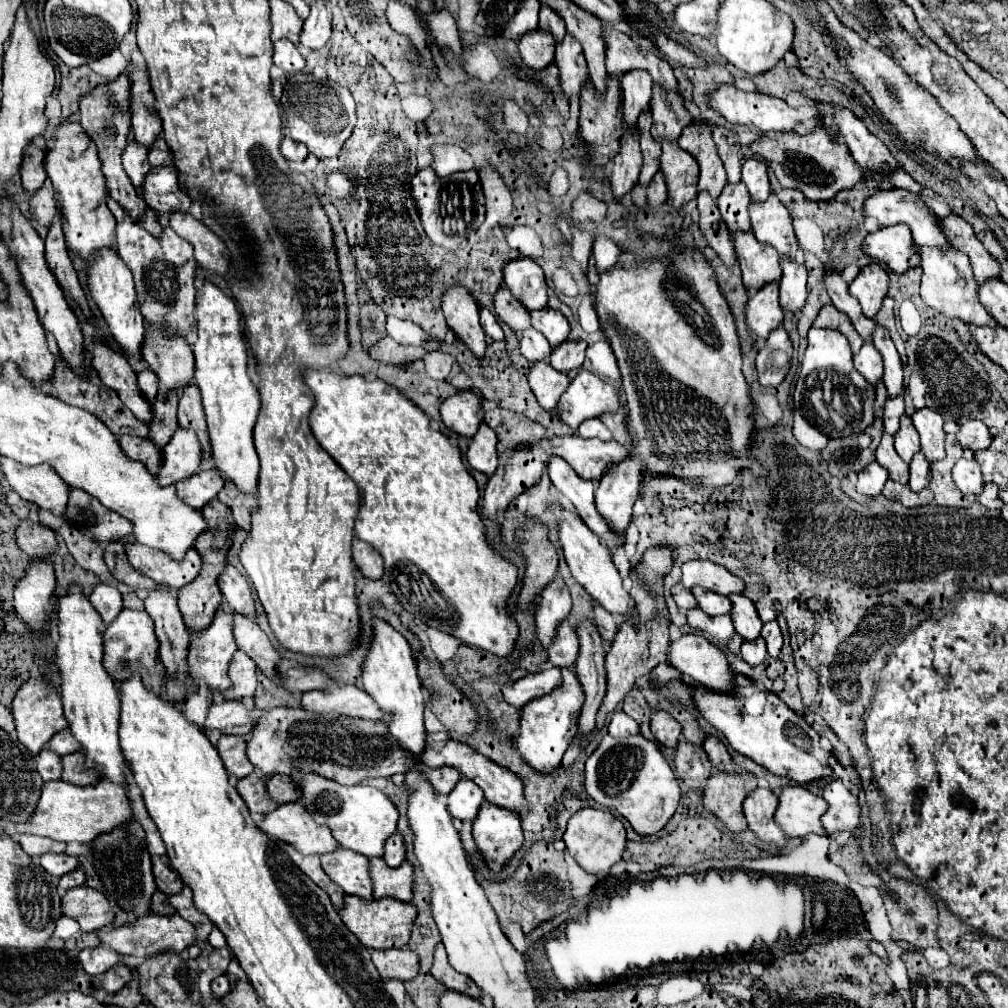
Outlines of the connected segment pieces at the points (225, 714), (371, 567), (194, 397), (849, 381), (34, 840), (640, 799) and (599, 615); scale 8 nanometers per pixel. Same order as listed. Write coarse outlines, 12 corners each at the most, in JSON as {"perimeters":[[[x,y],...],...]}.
{"perimeters":[[[241,700],[213,704],[207,730],[243,736],[255,724]],[[353,540],[351,558],[371,580],[383,576],[381,554]],[[189,384],[179,400],[179,426],[199,436],[205,458],[211,456],[201,392]],[[811,328],[795,408],[843,438],[873,424],[883,360]],[[23,834],[21,848],[29,856],[41,856],[45,852],[61,854],[65,844]],[[615,712],[585,764],[585,790],[637,834],[681,800],[659,746]],[[595,602],[593,622],[601,638],[611,644],[617,630],[617,618]]]}

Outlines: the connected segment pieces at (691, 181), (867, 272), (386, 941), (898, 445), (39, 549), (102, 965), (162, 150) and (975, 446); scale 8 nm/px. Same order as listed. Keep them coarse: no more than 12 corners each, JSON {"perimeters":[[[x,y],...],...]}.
{"perimeters":[[[663,144],[661,168],[675,208],[697,198],[699,164]],[[881,264],[861,268],[849,284],[863,314],[875,318],[889,288]],[[345,896],[345,926],[373,950],[403,948],[417,912]],[[901,416],[895,434],[897,454],[909,462],[921,450],[909,416]],[[23,520],[15,534],[29,558],[53,556],[59,548],[55,532]],[[103,946],[85,948],[79,960],[87,974],[99,976],[119,962]],[[163,136],[149,148],[149,164],[159,166],[171,158]],[[969,419],[957,434],[971,460],[992,442],[987,426]]]}

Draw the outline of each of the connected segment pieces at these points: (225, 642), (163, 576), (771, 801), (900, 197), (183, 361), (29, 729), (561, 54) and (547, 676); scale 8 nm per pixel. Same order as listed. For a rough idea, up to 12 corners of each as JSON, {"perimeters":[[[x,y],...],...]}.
{"perimeters":[[[219,606],[209,628],[191,632],[191,676],[221,694],[237,650],[233,610]],[[125,544],[133,568],[179,590],[199,576],[201,558],[181,562],[143,544]],[[769,788],[747,796],[745,818],[763,842],[785,844],[775,824],[777,796]],[[879,190],[865,216],[907,224],[915,246],[947,250],[939,218],[907,190]],[[147,328],[143,360],[163,388],[193,380],[193,350]],[[45,676],[13,700],[17,738],[39,754],[67,728],[61,698]],[[565,34],[555,64],[567,98],[579,96],[587,64],[577,40]],[[559,668],[527,674],[503,686],[515,708],[561,684]]]}

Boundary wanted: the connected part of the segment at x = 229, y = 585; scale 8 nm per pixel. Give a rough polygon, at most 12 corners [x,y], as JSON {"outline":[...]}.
{"outline":[[231,564],[219,576],[225,600],[237,614],[257,618],[251,586]]}

